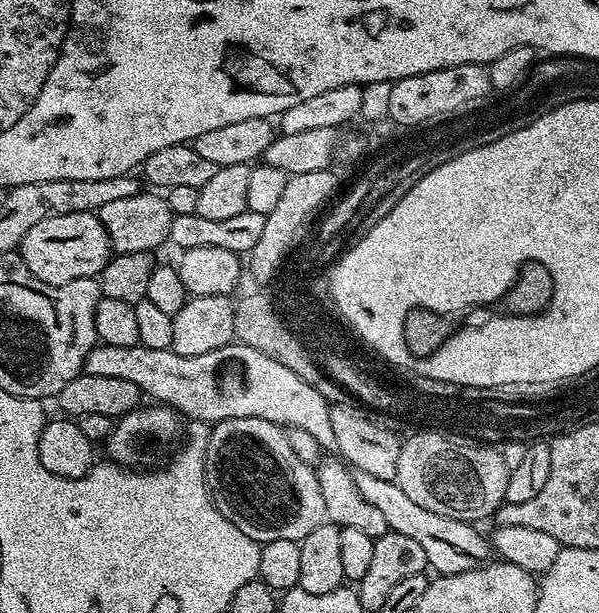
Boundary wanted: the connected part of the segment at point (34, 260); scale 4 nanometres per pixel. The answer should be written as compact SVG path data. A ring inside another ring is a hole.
M94 212L61 214L57 218L37 222L37 226L32 226L29 234L25 234L17 251L31 273L49 286L98 277L113 255L105 226Z

